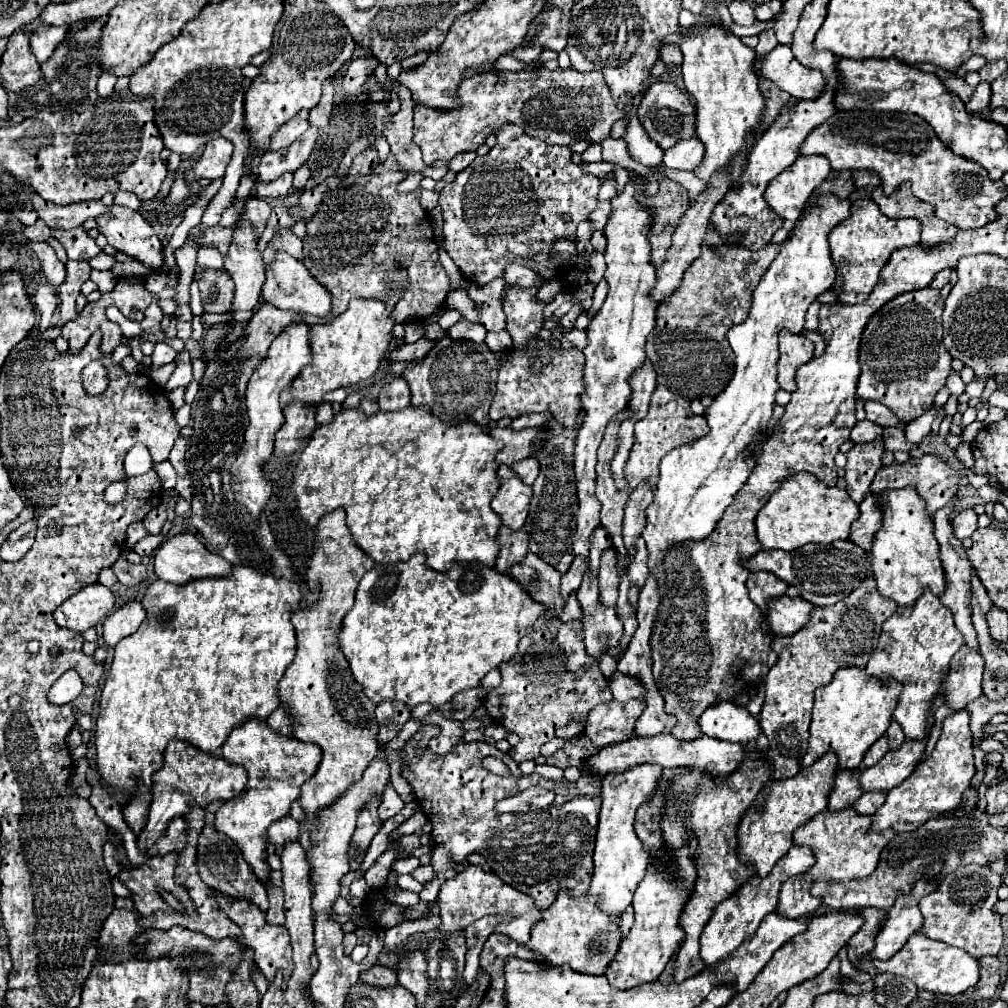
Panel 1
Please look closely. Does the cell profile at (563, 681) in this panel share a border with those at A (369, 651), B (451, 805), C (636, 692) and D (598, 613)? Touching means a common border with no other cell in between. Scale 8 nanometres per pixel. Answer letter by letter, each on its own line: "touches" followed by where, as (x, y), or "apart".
A: touches (519, 640)
B: touches (512, 758)
C: touches (609, 689)
D: touches (584, 643)

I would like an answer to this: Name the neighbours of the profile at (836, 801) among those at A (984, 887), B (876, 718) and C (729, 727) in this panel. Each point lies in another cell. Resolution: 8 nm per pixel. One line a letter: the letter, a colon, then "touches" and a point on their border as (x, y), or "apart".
A: apart
B: touches (848, 769)
C: apart

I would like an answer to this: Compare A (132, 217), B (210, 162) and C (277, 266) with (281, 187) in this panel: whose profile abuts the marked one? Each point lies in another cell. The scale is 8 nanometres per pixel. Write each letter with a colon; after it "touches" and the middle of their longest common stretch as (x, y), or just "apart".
A: apart
B: apart
C: apart

